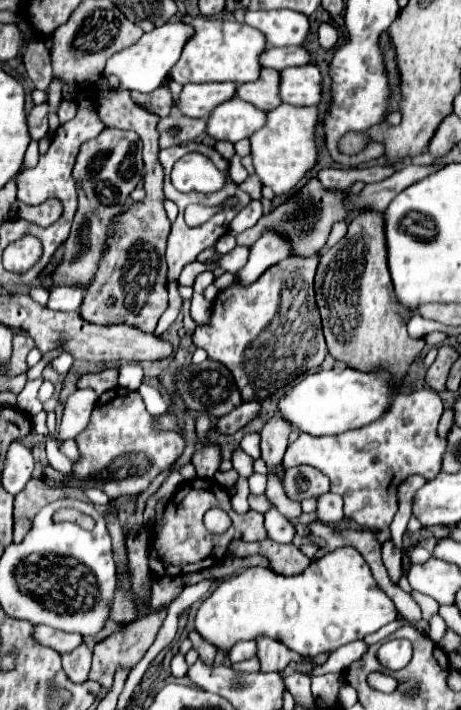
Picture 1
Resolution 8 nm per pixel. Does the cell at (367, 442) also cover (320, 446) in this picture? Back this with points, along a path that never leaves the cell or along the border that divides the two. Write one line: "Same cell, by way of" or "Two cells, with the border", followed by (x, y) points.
Same cell, by way of (345, 446)

